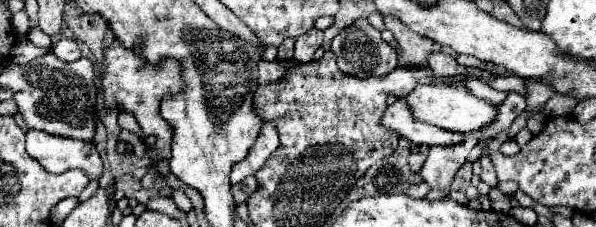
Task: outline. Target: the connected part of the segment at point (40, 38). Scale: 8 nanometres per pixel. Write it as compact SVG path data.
M36 24L32 30L30 30L30 34L28 34L28 40L30 40L32 44L36 44L36 46L42 46L42 48L50 48L50 46L52 46L52 38L50 38L48 34L40 32L38 24Z

